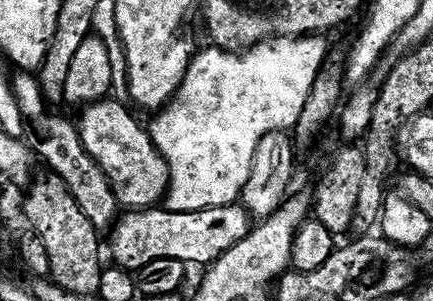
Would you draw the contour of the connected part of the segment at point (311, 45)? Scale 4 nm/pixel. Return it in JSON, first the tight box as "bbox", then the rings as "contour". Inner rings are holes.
{"bbox":[151,35,329,213],"contour":[[[306,35],[304,37],[286,37],[278,36],[276,39],[270,39],[256,45],[254,49],[247,49],[243,53],[226,53],[224,49],[208,47],[196,54],[192,64],[189,65],[187,75],[183,83],[177,89],[177,95],[173,98],[171,104],[160,110],[151,125],[151,136],[153,146],[160,151],[165,162],[169,164],[169,192],[163,202],[164,208],[173,213],[198,213],[211,207],[223,207],[224,205],[236,205],[242,200],[248,180],[253,174],[253,164],[255,163],[255,153],[259,151],[259,143],[267,135],[278,131],[292,130],[299,123],[299,115],[303,115],[303,107],[307,107],[307,95],[311,95],[311,87],[315,87],[315,79],[319,71],[327,64],[325,57],[329,53],[329,45],[325,42],[326,38],[321,35]]]}

